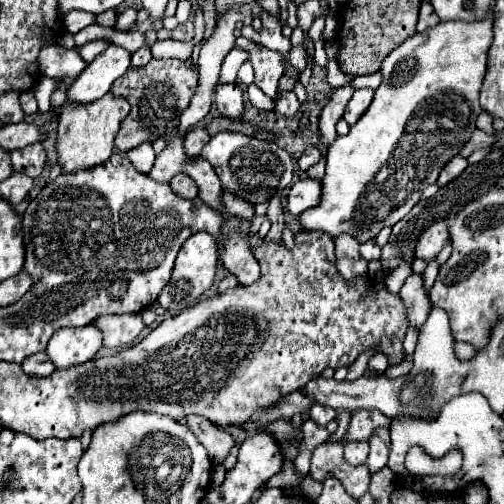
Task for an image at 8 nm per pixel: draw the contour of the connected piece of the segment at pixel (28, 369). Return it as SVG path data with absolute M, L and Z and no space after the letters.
M45 352L33 354L33 356L25 358L25 362L21 364L21 368L23 368L25 374L29 374L29 376L49 376L49 374L55 372L55 366L51 364L51 360L47 358Z

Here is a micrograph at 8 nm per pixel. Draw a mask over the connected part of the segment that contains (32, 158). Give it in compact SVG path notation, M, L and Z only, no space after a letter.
M35 142L33 146L13 150L9 156L11 156L13 170L23 172L31 178L37 178L45 168L45 152L43 152L43 146L39 142Z

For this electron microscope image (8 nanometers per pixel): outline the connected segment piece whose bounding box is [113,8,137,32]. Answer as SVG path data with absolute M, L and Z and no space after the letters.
M127 8L125 12L121 12L121 16L119 16L119 20L117 20L117 24L113 26L117 32L123 32L123 30L127 30L131 24L135 24L135 18L137 18L137 10L135 8Z

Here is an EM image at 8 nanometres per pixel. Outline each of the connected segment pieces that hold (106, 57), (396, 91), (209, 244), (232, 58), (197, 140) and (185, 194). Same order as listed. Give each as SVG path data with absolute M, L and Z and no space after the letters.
M109 46L91 64L87 64L87 68L67 88L67 100L75 104L95 102L109 92L111 84L123 76L129 66L131 54L125 48Z
M493 16L481 22L439 22L437 26L411 36L395 48L381 64L383 80L367 112L351 126L349 134L337 136L327 152L321 202L299 216L301 232L325 232L331 238L353 234L357 242L373 240L381 228L395 226L419 202L425 186L437 180L443 166L461 152L471 138L481 112L479 90L487 68L487 50L493 42Z
M197 232L197 234L189 236L177 254L171 280L159 294L157 302L171 314L179 314L179 312L191 308L195 304L195 300L199 300L213 284L217 266L219 266L219 248L217 248L215 238L207 232Z
M237 48L231 54L227 54L223 64L221 64L221 74L219 74L219 82L217 84L221 84L221 82L235 82L237 70L247 60L247 56L249 56L247 52L237 50Z
M193 128L193 130L189 130L187 134L185 134L185 138L183 138L183 150L185 150L185 154L187 154L187 158L191 156L199 156L201 154L201 150L203 150L203 146L209 142L209 134L207 134L207 130L205 128Z
M177 174L169 184L171 184L173 192L175 192L177 196L181 196L181 198L189 198L189 200L193 200L193 198L199 196L199 188L197 188L197 184L195 184L187 174Z

